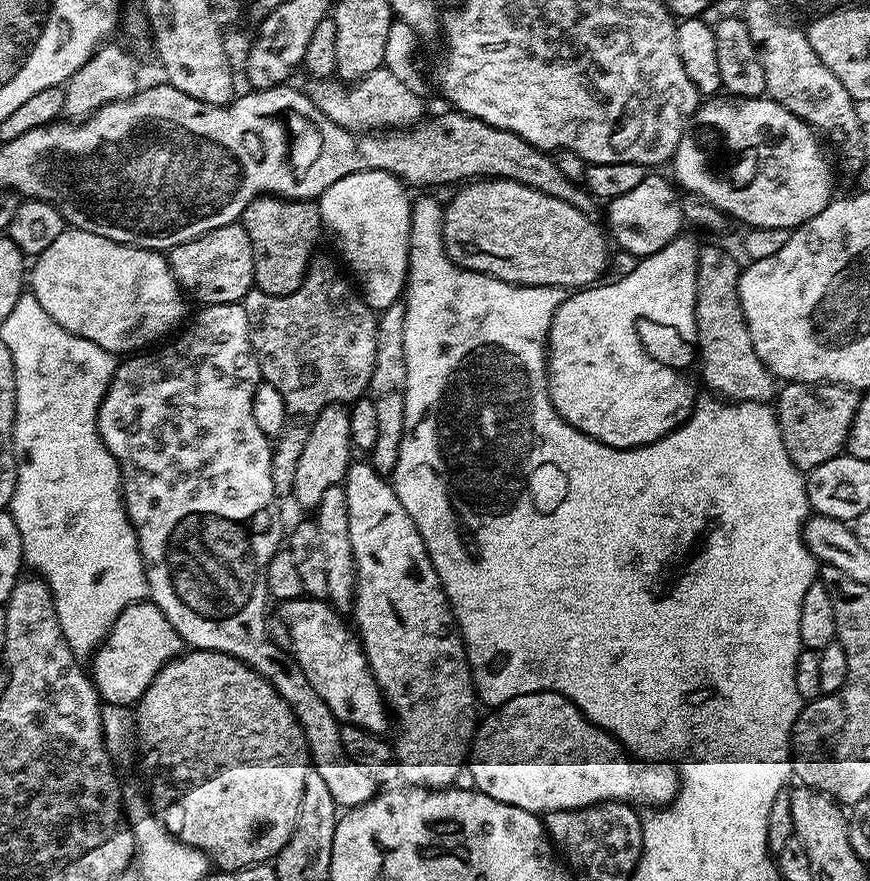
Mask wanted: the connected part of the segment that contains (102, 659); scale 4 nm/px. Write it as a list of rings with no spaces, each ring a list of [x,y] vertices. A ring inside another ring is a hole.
[[[147,599],[126,606],[114,622],[108,637],[90,657],[90,679],[96,694],[108,706],[132,706],[142,698],[154,678],[168,661],[181,655],[186,645],[157,604]]]

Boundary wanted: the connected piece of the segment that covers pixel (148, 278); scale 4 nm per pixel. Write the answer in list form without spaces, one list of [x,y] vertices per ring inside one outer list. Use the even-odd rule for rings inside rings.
[[[68,226],[58,238],[54,238],[54,242],[50,242],[50,246],[46,246],[42,255],[35,257],[33,264],[36,265],[30,268],[30,292],[32,288],[31,295],[39,302],[40,308],[46,310],[58,326],[70,330],[70,334],[102,346],[105,354],[136,354],[151,349],[157,342],[171,337],[185,323],[186,296],[176,283],[163,251],[119,244],[110,238]]]

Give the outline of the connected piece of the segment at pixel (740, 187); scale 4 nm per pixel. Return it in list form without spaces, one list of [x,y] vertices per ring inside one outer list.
[[[712,98],[707,102],[701,103],[700,107],[696,109],[696,115],[691,121],[690,127],[685,131],[684,136],[678,142],[676,153],[672,155],[670,161],[670,169],[672,168],[673,172],[671,172],[671,175],[674,177],[675,183],[679,185],[687,195],[695,196],[697,200],[703,200],[705,204],[722,210],[733,221],[741,220],[742,223],[748,224],[744,226],[752,230],[795,230],[799,228],[801,224],[806,223],[810,218],[814,218],[814,214],[821,212],[834,198],[834,192],[832,192],[832,168],[828,165],[828,160],[824,157],[823,150],[820,149],[821,141],[818,139],[817,133],[813,132],[812,128],[806,122],[802,122],[794,114],[790,114],[790,110],[778,106],[770,99],[720,99],[721,98]]]

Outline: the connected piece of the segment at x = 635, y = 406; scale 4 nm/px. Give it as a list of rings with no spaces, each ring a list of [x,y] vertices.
[[[681,234],[671,240],[665,248],[654,254],[637,259],[636,264],[621,280],[612,280],[609,284],[597,283],[573,291],[565,295],[564,300],[558,306],[558,310],[552,319],[552,325],[548,331],[548,343],[546,355],[548,358],[548,393],[552,399],[552,405],[557,414],[567,424],[574,426],[582,434],[602,442],[606,446],[615,448],[641,448],[644,444],[652,444],[660,440],[667,432],[688,421],[688,415],[692,413],[698,399],[698,349],[696,346],[696,263],[700,257],[701,245],[687,234]]]

